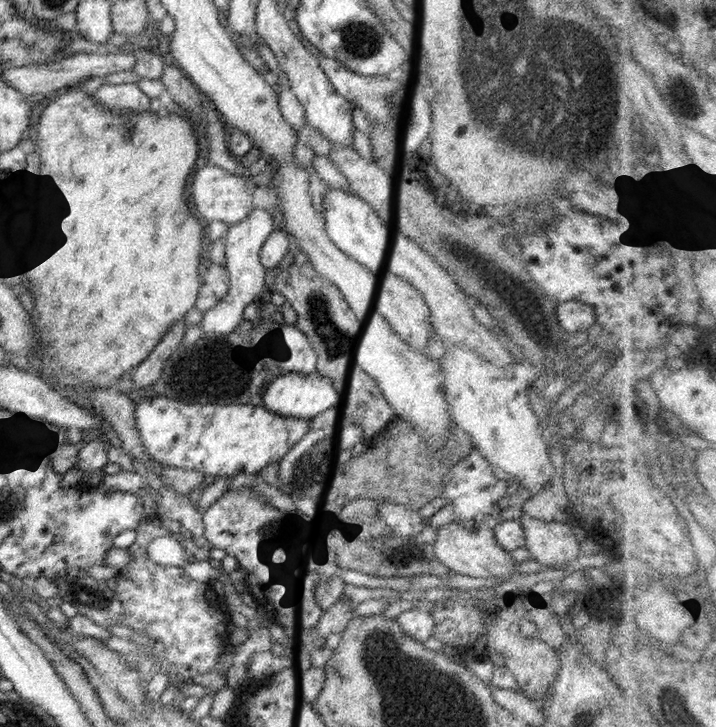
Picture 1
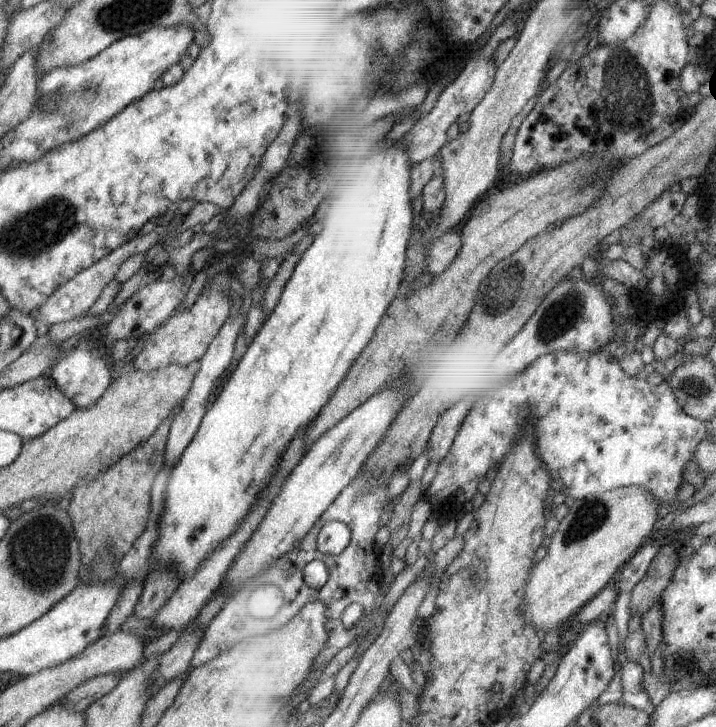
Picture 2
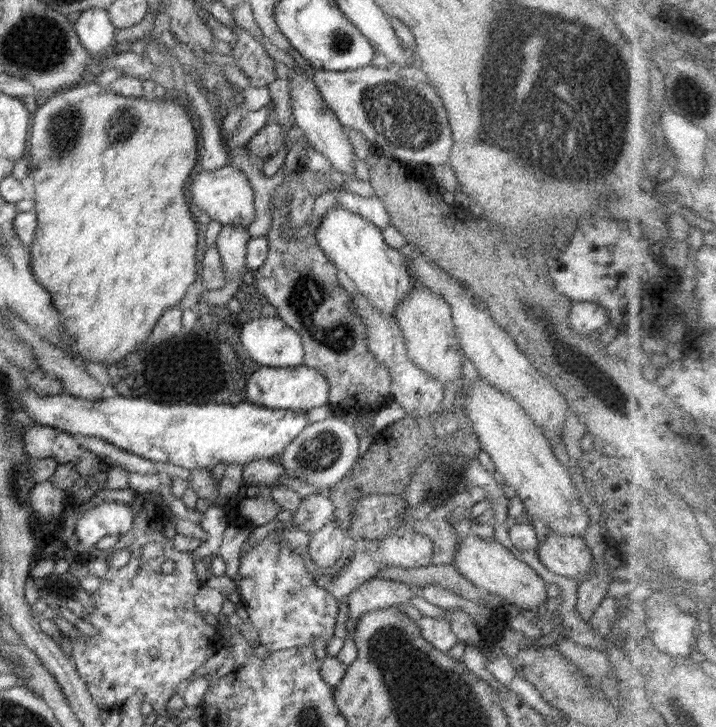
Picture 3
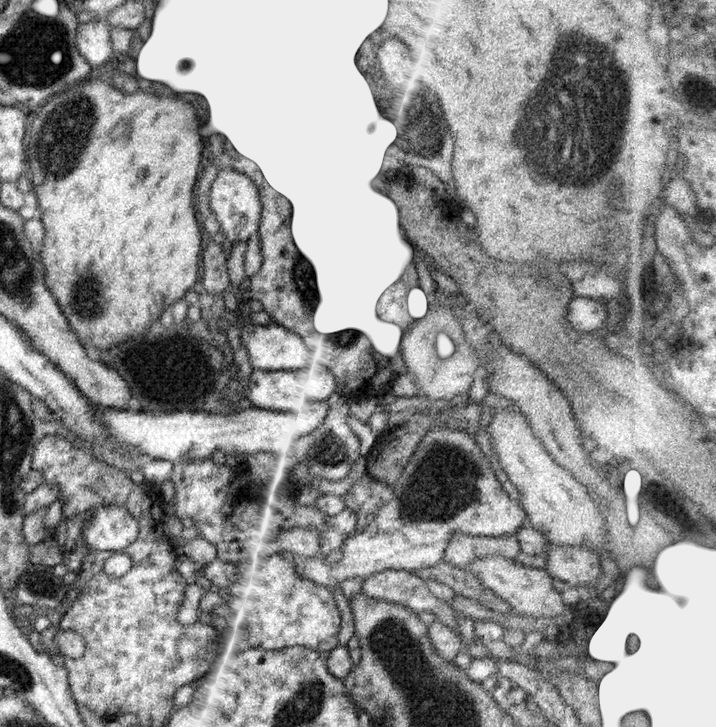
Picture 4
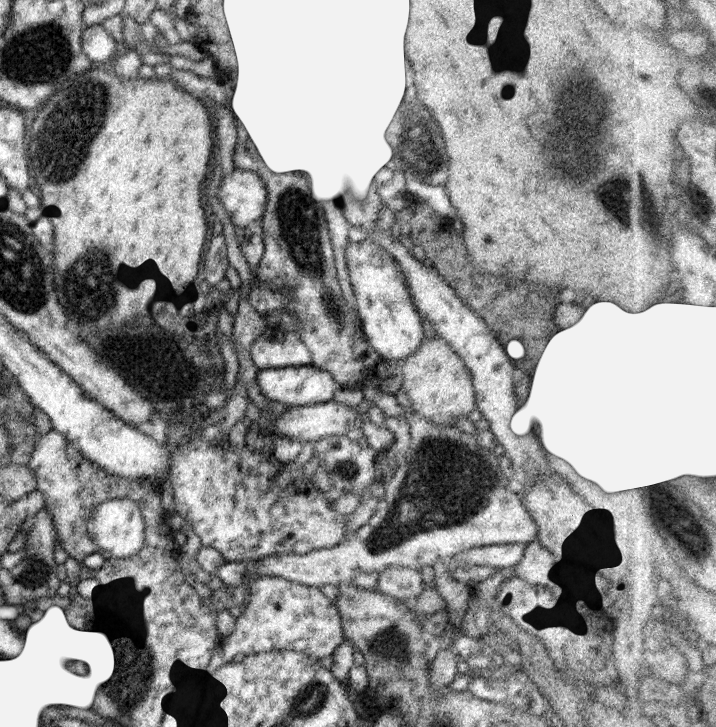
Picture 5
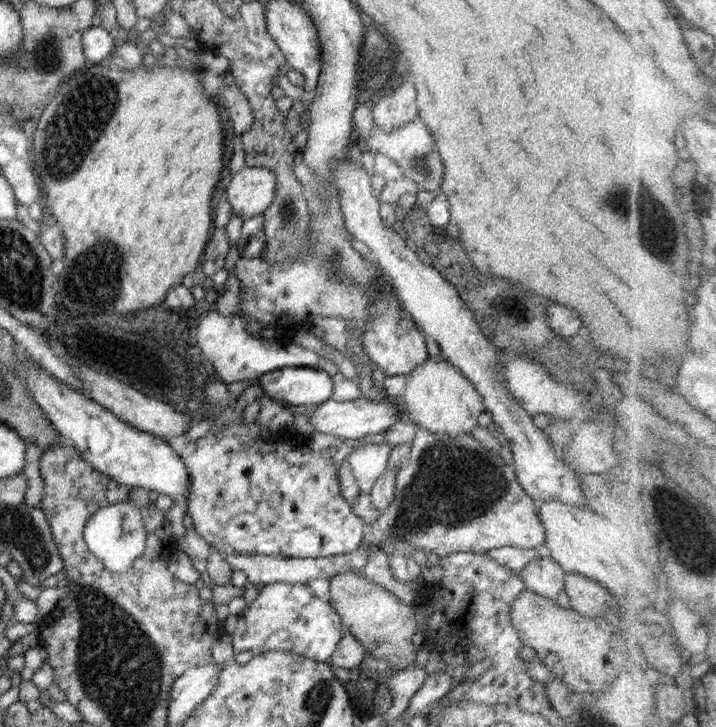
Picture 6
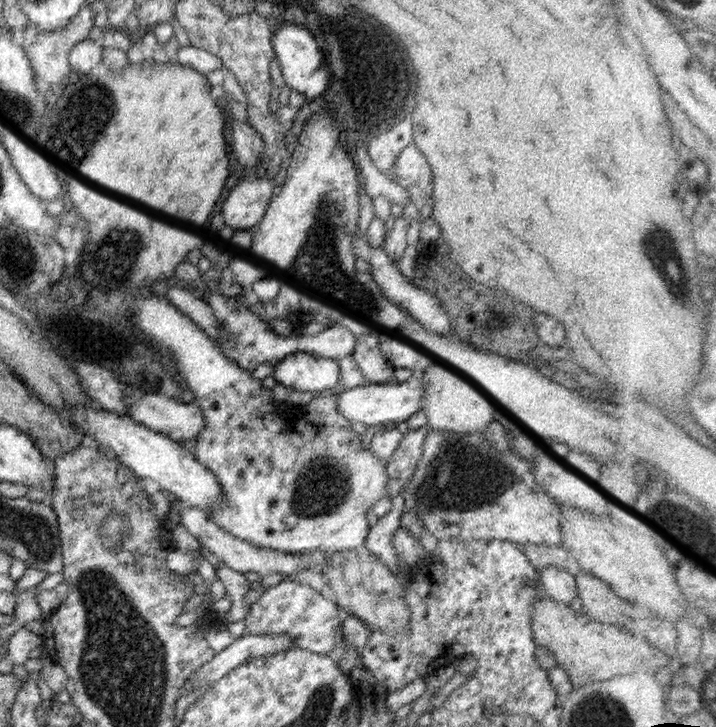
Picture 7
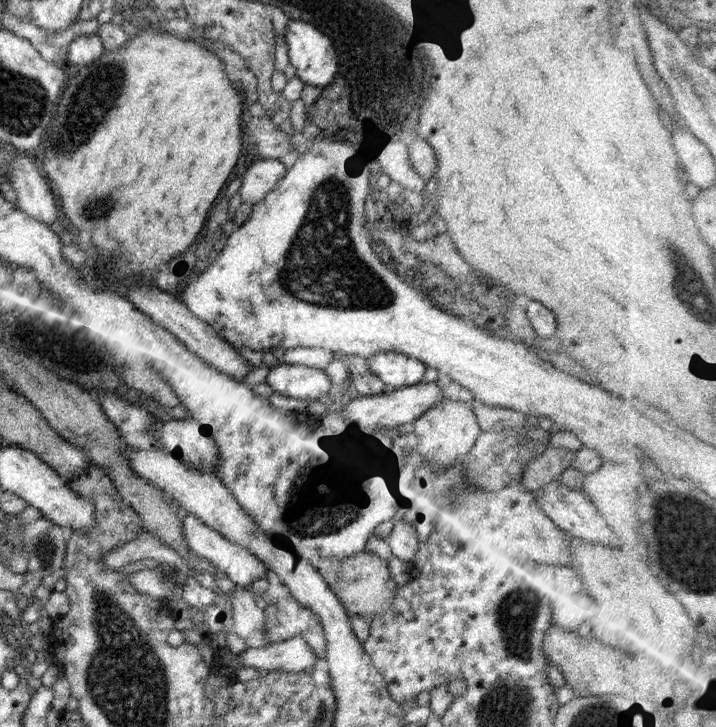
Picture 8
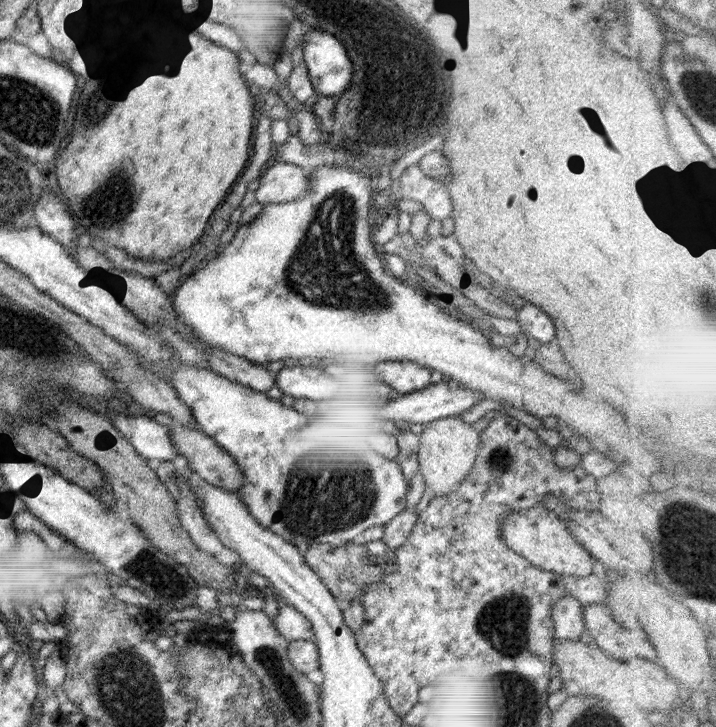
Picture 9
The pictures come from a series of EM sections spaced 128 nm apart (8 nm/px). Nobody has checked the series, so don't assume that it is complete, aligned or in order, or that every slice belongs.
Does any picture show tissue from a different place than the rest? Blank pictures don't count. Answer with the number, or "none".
2

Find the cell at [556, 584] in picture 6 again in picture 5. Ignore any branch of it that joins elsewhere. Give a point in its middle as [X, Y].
[538, 566]

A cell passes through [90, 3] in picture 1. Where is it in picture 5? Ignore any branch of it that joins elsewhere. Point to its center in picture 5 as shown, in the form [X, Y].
[99, 45]

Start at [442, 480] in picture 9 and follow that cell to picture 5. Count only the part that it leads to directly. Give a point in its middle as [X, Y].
[441, 388]

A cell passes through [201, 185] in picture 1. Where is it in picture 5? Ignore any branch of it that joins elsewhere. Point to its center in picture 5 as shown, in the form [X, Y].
[242, 195]

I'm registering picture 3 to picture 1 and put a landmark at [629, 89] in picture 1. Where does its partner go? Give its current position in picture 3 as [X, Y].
[638, 90]

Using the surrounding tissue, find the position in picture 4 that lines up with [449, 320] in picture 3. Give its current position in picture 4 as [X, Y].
[450, 316]

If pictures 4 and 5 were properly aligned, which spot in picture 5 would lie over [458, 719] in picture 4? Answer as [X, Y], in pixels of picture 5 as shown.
[457, 723]

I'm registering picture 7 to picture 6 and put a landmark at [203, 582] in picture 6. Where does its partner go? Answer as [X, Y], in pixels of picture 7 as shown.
[207, 575]

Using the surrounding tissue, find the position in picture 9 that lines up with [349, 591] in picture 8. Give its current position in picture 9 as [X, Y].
[344, 588]

